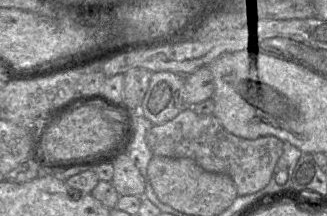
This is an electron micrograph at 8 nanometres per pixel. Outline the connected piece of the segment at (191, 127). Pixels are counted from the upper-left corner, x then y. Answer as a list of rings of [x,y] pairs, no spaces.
[[[186,107],[172,120],[153,125],[147,133],[152,153],[169,158],[190,158],[202,169],[228,175],[235,183],[239,196],[256,193],[265,188],[283,153],[284,142],[274,136],[257,139],[237,137],[226,131],[213,115],[198,115]]]

